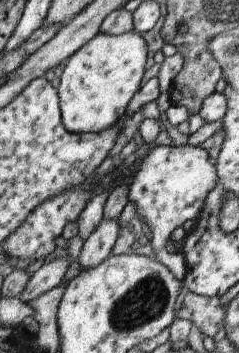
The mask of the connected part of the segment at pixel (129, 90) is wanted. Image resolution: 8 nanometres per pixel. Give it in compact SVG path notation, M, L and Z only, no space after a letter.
M135 30L120 36L99 33L84 44L65 62L57 89L62 126L68 133L83 135L103 132L118 124L124 112L128 112L130 100L140 90L149 58L148 46Z

